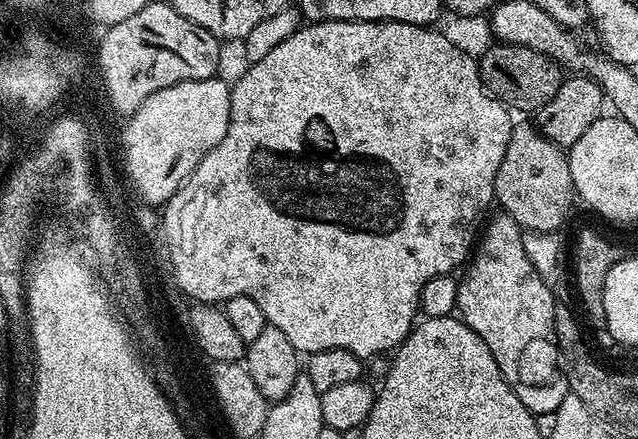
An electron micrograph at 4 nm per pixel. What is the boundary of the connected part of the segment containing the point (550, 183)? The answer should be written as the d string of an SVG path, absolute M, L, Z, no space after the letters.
M519 122L512 129L508 149L504 149L504 161L500 161L500 169L496 169L494 198L497 206L502 206L499 208L505 214L511 215L518 222L518 226L527 232L561 232L565 228L566 218L570 215L570 206L576 203L576 192L567 152L545 139L537 126L530 124L529 127L528 124Z

